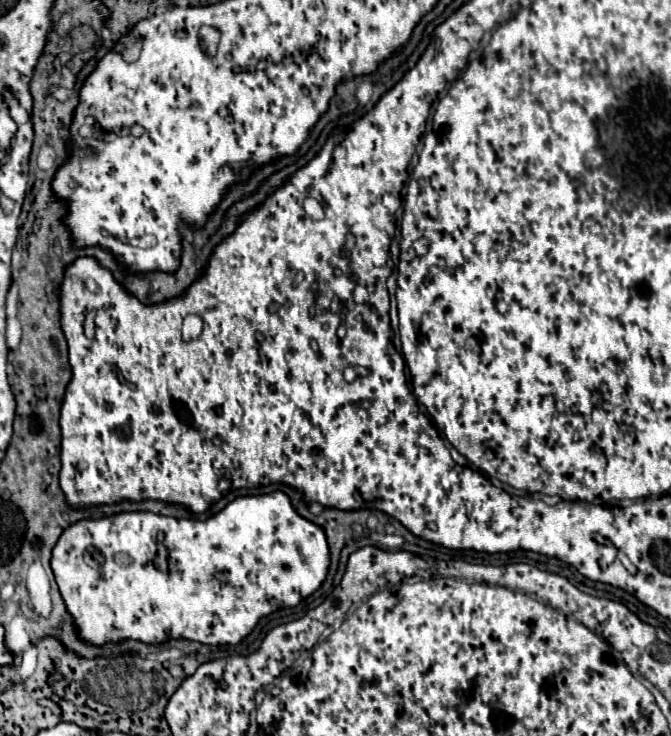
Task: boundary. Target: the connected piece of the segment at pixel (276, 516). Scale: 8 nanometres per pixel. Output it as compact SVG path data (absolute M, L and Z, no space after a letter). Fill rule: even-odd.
M274 491L268 495L236 497L204 521L176 519L152 511L82 519L64 529L52 549L50 565L78 637L90 645L102 647L128 639L148 645L168 639L188 639L204 645L238 645L262 617L280 607L296 607L324 583L330 567L330 551L324 529L298 515L286 493ZM158 531L164 533L168 571L158 569L154 563Z

